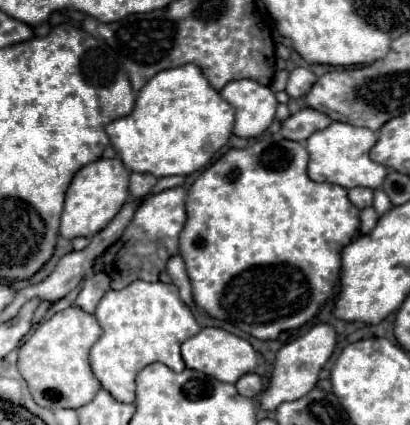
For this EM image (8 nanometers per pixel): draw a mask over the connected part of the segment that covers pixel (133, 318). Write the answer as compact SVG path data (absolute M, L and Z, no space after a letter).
M133 281L119 291L107 291L95 309L95 317L103 329L103 335L91 349L91 369L103 389L107 389L117 401L135 401L135 375L149 363L165 363L173 371L183 371L181 343L197 335L199 325L181 301L173 283L147 283Z

